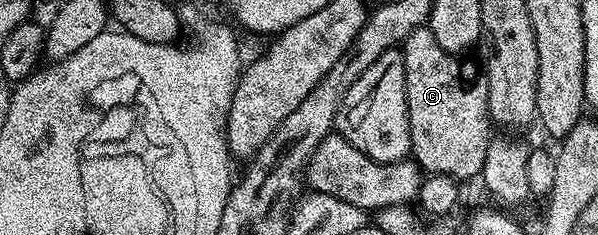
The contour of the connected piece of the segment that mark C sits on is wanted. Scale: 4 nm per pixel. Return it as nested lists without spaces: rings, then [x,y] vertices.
[[[415,29],[405,39],[402,52],[406,71],[406,99],[408,100],[408,122],[410,123],[410,153],[425,174],[441,173],[457,179],[479,178],[484,172],[488,144],[494,139],[494,122],[488,115],[488,91],[483,84],[464,86],[460,65],[455,56],[442,48],[434,39],[431,29]]]

